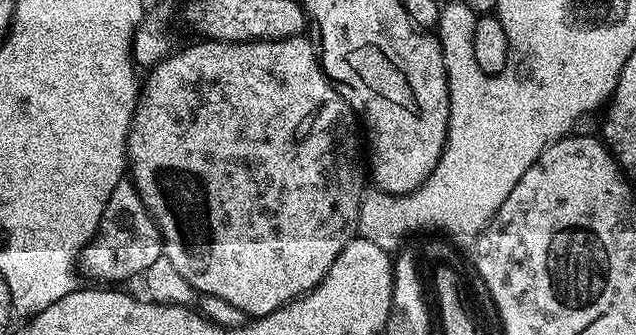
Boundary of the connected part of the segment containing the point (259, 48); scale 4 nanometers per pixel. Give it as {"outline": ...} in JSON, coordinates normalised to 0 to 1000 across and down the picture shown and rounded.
{"outline":[[[480,107],[448,110],[439,122],[311,116],[307,119],[307,134],[299,134],[281,158],[280,149],[269,155],[267,167],[256,170],[231,215],[236,221],[231,224],[230,245],[228,236],[222,245],[217,313],[204,358],[204,397],[198,406],[201,516],[226,618],[248,669],[255,704],[255,752],[264,785],[270,785],[270,797],[277,797],[277,809],[283,809],[283,821],[296,833],[307,878],[319,890],[340,881],[376,919],[393,952],[421,940],[480,875],[489,875],[503,833],[516,821],[516,797],[528,785],[528,761],[541,749],[544,728],[557,716],[563,693],[566,606],[579,552],[579,528],[572,513],[572,457],[571,448],[569,457],[563,448],[566,373],[560,340],[508,218],[495,125],[481,119]]]}

